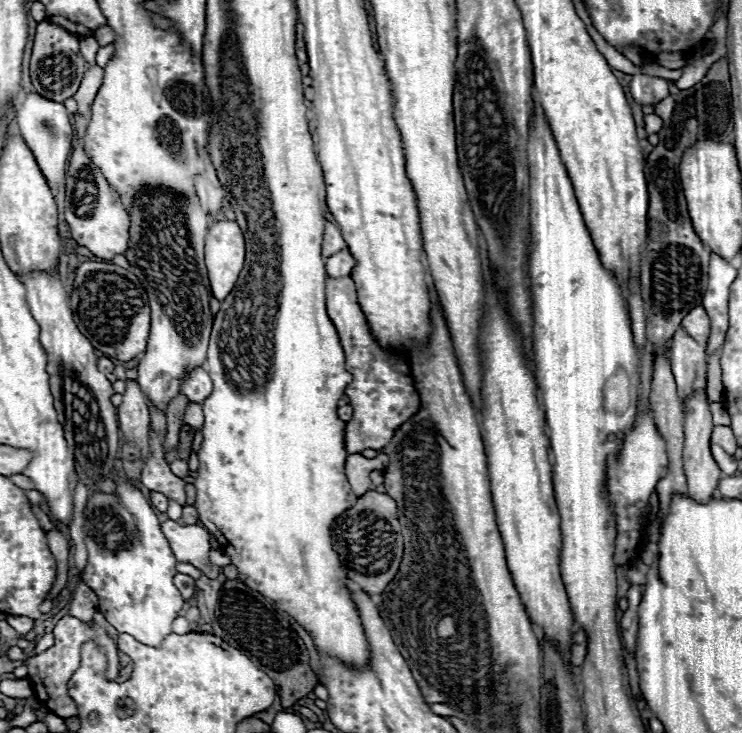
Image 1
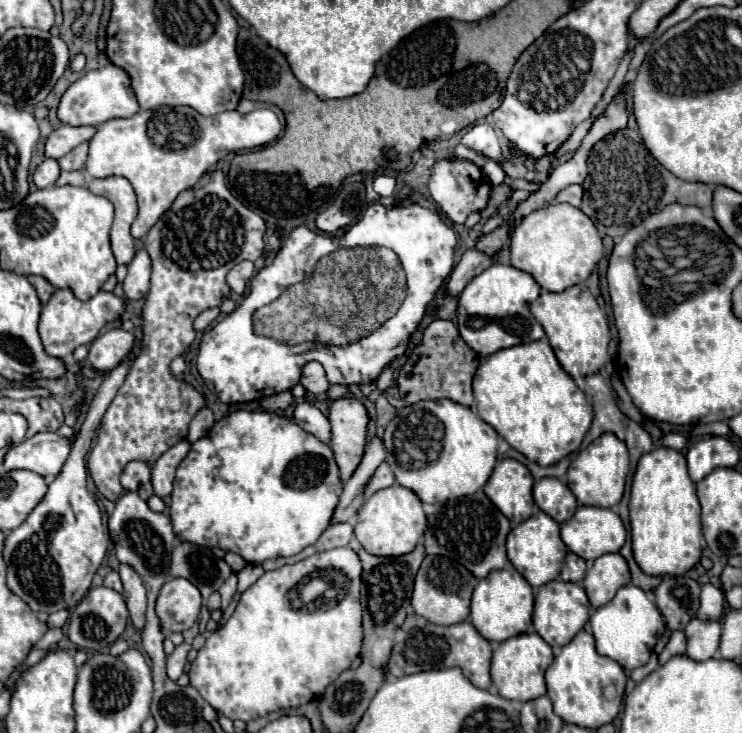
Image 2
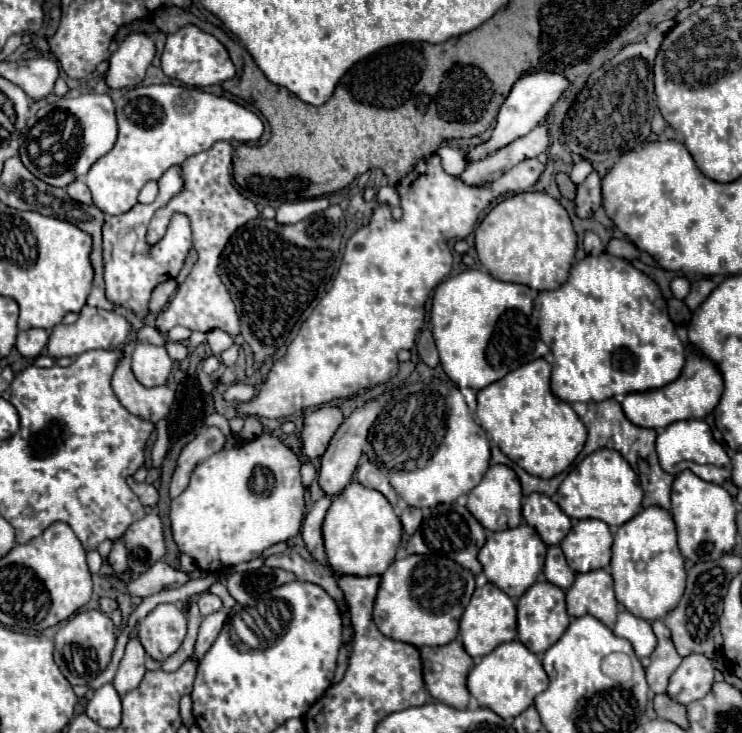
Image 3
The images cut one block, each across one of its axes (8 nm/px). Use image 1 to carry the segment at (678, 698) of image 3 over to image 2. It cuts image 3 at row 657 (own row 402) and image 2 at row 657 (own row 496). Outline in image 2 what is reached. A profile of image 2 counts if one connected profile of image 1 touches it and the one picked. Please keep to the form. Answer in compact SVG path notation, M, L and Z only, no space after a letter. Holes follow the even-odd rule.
M692 618L688 622L684 634L688 636L688 656L694 660L708 660L714 658L720 644L722 626L716 620L698 620Z

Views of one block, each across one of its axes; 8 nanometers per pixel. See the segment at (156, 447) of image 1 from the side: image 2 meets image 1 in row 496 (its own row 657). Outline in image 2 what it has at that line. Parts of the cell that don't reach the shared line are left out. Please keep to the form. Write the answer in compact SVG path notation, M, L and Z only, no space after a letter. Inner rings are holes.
M180 644L180 646L176 646L176 650L174 650L174 654L172 656L168 656L168 678L172 678L172 680L178 680L180 676L182 676L182 672L184 672L184 666L186 666L186 654L190 652L190 644Z

